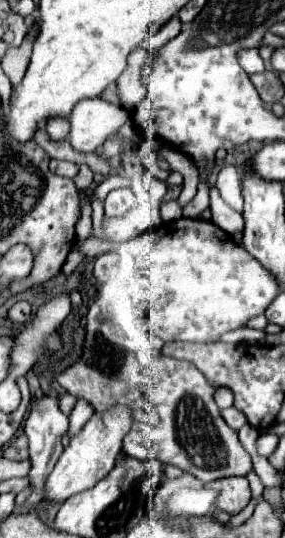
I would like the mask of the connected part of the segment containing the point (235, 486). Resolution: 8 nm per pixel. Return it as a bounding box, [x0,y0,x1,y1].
[55,314,253,516]

